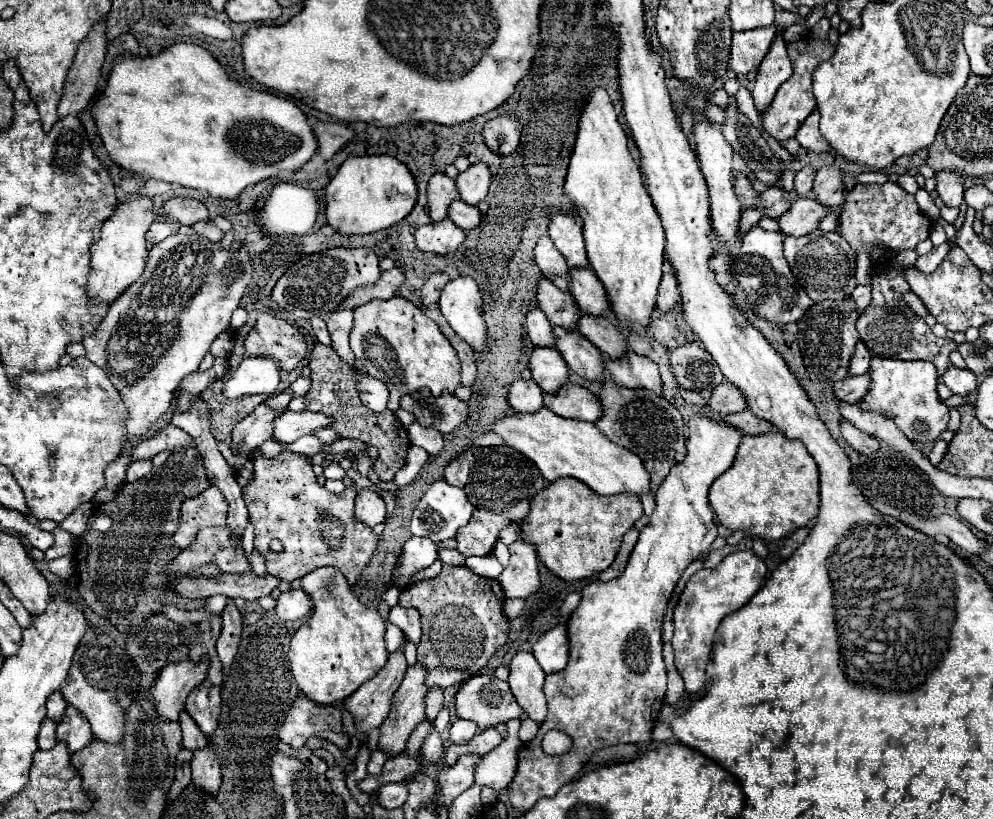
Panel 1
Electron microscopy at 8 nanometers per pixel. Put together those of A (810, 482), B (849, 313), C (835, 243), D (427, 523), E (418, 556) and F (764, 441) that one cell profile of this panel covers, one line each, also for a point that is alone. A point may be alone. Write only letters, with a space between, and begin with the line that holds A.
A F
B
C
D
E

